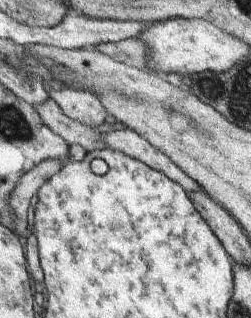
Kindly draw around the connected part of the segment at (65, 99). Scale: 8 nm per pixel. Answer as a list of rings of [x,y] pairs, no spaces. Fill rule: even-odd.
[[[71,87],[59,91],[47,88],[49,96],[61,107],[61,110],[78,123],[96,127],[105,122],[108,112],[97,95]]]

